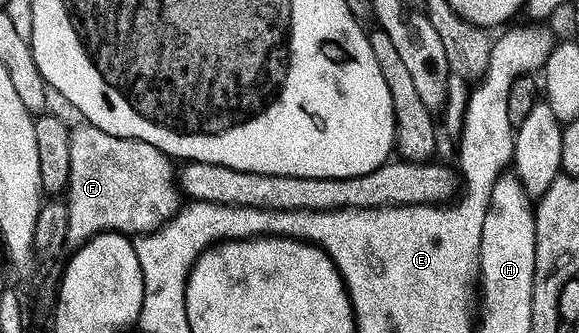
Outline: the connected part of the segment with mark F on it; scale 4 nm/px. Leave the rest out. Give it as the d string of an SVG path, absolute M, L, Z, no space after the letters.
M139 142L138 154L134 151L114 151L108 145L100 151L71 150L69 155L70 169L66 186L66 204L68 206L68 239L78 245L100 233L114 232L123 236L139 237L153 233L162 228L176 212L172 203L172 165L173 162L165 153L152 149Z

